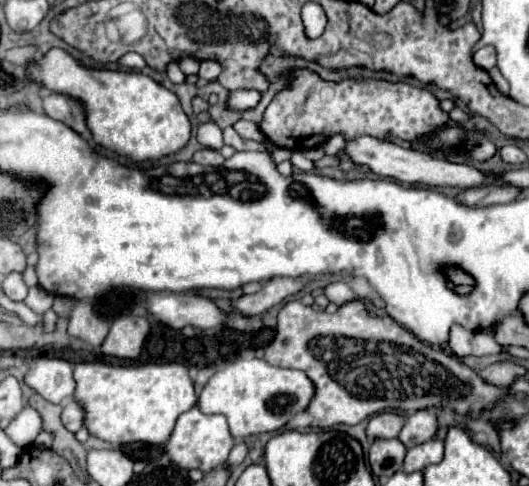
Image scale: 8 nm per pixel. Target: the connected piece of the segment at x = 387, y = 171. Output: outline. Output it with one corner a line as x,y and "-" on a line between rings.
357,136
357,138
345,138
343,152
349,156
349,160
355,166
367,166
373,174
381,178
393,178
405,184
425,184
425,186
459,186
459,188
473,188
485,184
485,176
467,166
467,164
449,164
447,160
433,160
433,156
425,156
423,152
403,148
373,136

